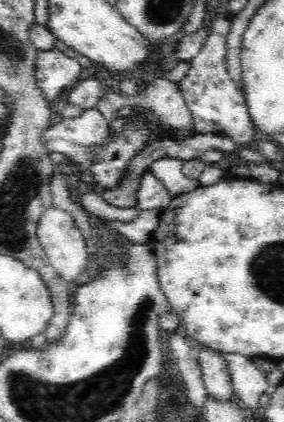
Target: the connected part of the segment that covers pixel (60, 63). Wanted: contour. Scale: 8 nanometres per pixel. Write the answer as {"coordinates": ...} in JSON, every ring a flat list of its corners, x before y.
{"coordinates":[[58,48,39,51,36,58,35,77,46,100,52,102,62,96,66,86,80,81,82,65]]}

